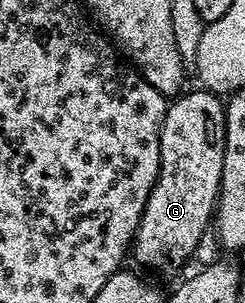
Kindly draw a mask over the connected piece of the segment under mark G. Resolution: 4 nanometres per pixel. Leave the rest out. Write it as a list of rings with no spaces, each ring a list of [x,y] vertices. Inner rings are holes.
[[[196,91],[178,95],[165,110],[159,174],[131,245],[131,260],[133,256],[145,268],[179,267],[200,246],[215,216],[225,153],[225,104],[218,93]]]

